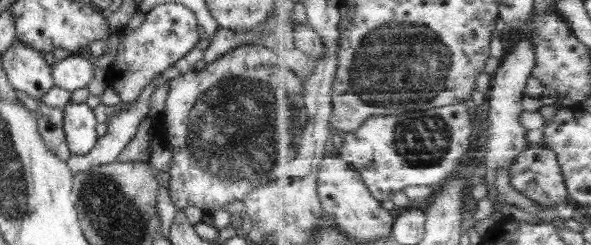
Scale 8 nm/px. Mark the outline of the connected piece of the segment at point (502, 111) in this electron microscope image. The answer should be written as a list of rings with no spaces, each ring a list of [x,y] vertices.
[[[532,16],[523,26],[518,30],[519,41],[516,43],[513,51],[502,57],[500,64],[494,73],[491,75],[490,88],[487,92],[486,98],[489,102],[488,118],[489,118],[489,137],[486,143],[485,166],[494,169],[504,169],[511,177],[510,169],[512,165],[516,164],[516,158],[520,158],[520,154],[530,150],[534,146],[526,140],[526,128],[518,122],[520,120],[520,110],[523,106],[524,90],[528,84],[528,78],[532,76],[537,58],[533,47],[533,40],[531,39],[532,30]]]

